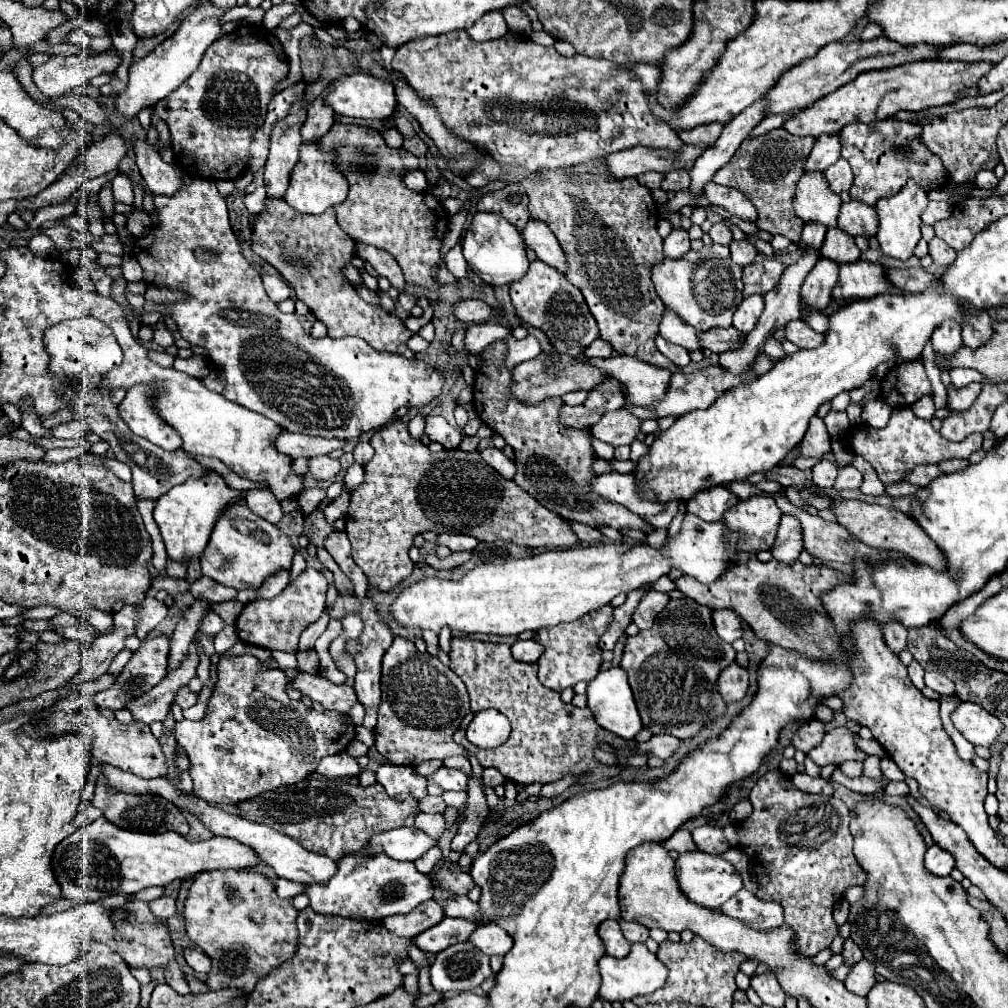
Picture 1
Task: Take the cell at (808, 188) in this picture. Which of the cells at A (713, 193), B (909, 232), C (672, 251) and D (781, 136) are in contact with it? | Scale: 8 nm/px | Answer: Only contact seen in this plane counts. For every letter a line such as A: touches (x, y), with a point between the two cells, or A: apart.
A: apart
B: apart
C: apart
D: touches (793, 198)

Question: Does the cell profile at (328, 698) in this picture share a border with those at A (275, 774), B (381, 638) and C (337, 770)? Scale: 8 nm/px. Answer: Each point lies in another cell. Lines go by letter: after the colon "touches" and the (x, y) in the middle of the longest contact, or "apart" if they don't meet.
A: touches (337, 711)
B: touches (356, 693)
C: apart

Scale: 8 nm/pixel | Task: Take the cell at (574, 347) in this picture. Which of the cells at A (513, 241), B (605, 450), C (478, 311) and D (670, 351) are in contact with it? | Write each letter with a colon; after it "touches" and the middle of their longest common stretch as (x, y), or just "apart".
A: touches (521, 276)
B: apart
C: apart
D: apart

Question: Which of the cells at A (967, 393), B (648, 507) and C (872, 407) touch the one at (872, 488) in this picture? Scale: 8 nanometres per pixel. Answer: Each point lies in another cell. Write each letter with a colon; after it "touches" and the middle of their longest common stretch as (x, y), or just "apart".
A: apart
B: apart
C: apart

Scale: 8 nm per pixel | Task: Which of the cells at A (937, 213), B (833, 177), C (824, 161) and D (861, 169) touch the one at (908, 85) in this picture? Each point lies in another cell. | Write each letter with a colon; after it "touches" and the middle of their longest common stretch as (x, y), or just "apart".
A: apart
B: apart
C: touches (828, 134)
D: touches (863, 122)

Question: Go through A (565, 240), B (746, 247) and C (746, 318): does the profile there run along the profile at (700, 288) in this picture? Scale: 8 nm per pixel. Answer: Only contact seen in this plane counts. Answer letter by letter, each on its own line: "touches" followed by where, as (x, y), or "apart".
A: touches (654, 285)
B: touches (732, 258)
C: touches (734, 311)

